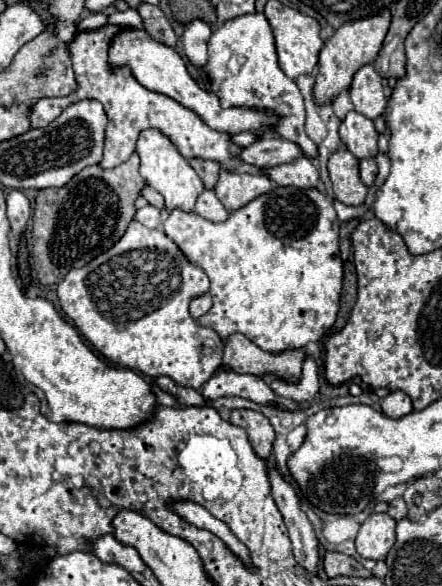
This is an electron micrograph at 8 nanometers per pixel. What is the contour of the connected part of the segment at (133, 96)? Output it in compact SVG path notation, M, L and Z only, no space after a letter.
M107 24L97 30L75 32L75 36L67 44L67 48L71 54L71 62L73 62L73 70L75 70L79 88L65 98L43 98L43 100L31 104L31 112L29 112L31 128L49 126L69 104L75 104L79 100L99 100L109 118L107 134L105 134L105 152L103 152L103 160L99 162L103 168L115 168L115 166L127 162L129 156L135 152L139 132L143 132L147 128L157 128L159 132L163 132L175 144L175 148L181 152L181 156L185 156L187 160L201 158L201 160L215 160L221 164L233 160L241 148L231 144L227 134L221 134L221 132L209 128L195 112L183 108L169 96L151 92L145 86L141 86L135 80L131 68L127 68L127 66L111 68L109 46L111 46L111 40L121 30L123 30L123 26Z

